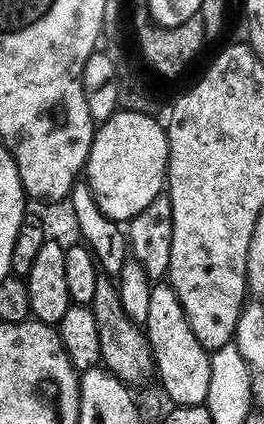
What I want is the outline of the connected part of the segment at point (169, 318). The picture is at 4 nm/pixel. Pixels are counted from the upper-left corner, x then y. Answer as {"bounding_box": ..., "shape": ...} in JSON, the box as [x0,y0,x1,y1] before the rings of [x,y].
{"bounding_box":[146,298,212,407],"shape":[[[176,298],[171,302],[153,303],[146,325],[150,346],[154,349],[158,380],[161,380],[165,395],[178,398],[179,407],[201,407],[207,403],[211,385],[212,364],[206,348],[195,336],[190,320]]]}

